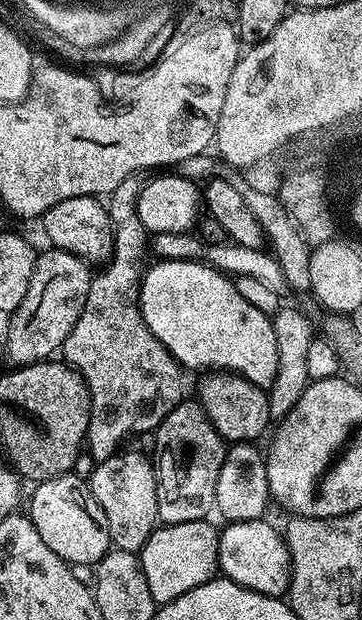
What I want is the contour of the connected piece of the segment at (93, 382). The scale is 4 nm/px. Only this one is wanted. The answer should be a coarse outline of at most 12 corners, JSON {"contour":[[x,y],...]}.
{"contour":[[140,183],[108,196],[114,248],[60,355],[107,459],[183,402],[183,368],[138,295]]}

